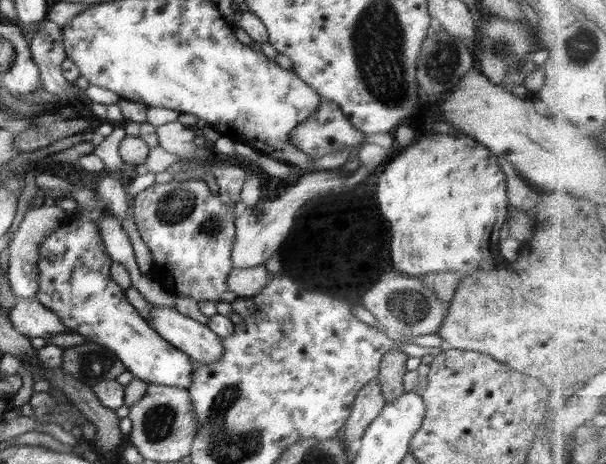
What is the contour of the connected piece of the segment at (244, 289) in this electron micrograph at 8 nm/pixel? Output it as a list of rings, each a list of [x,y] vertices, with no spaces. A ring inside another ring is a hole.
[[[257,265],[245,269],[233,269],[227,277],[226,287],[238,298],[252,298],[260,293],[269,282],[271,274],[264,265]]]

